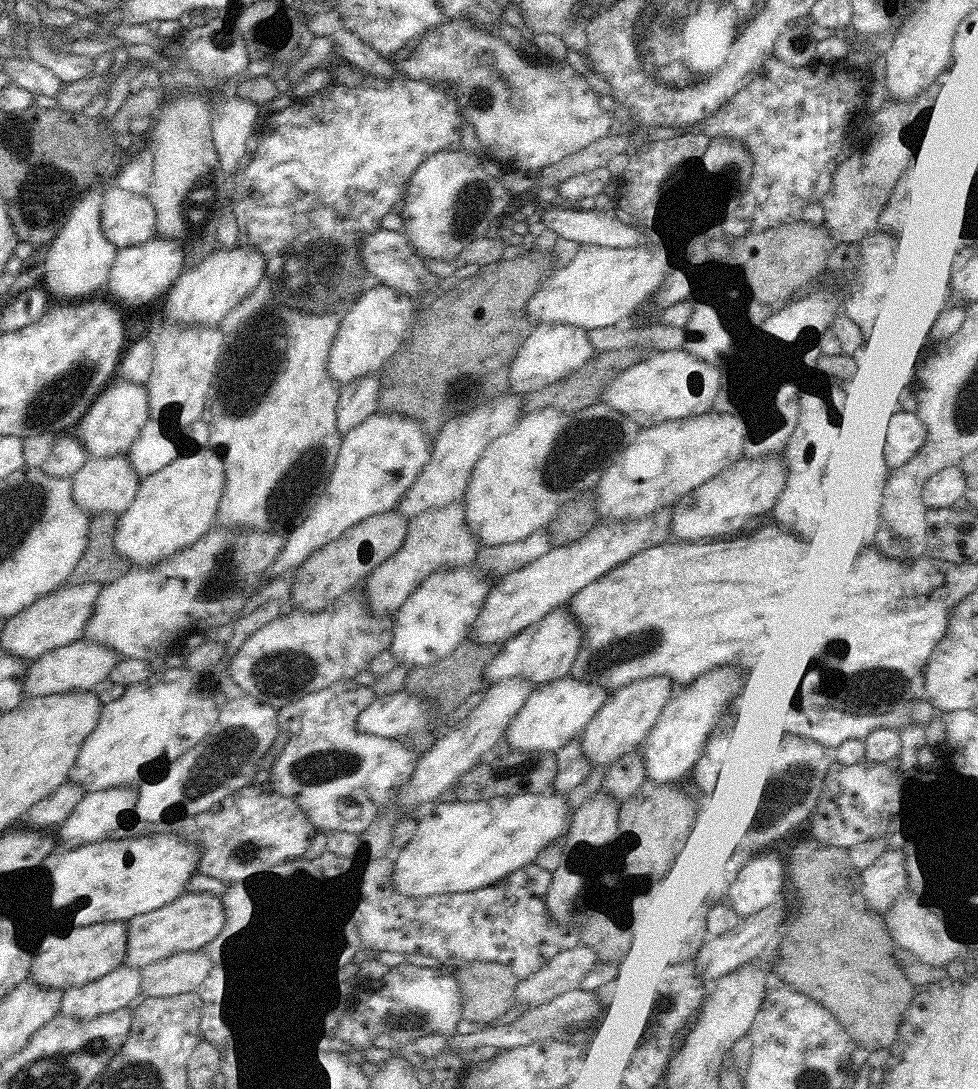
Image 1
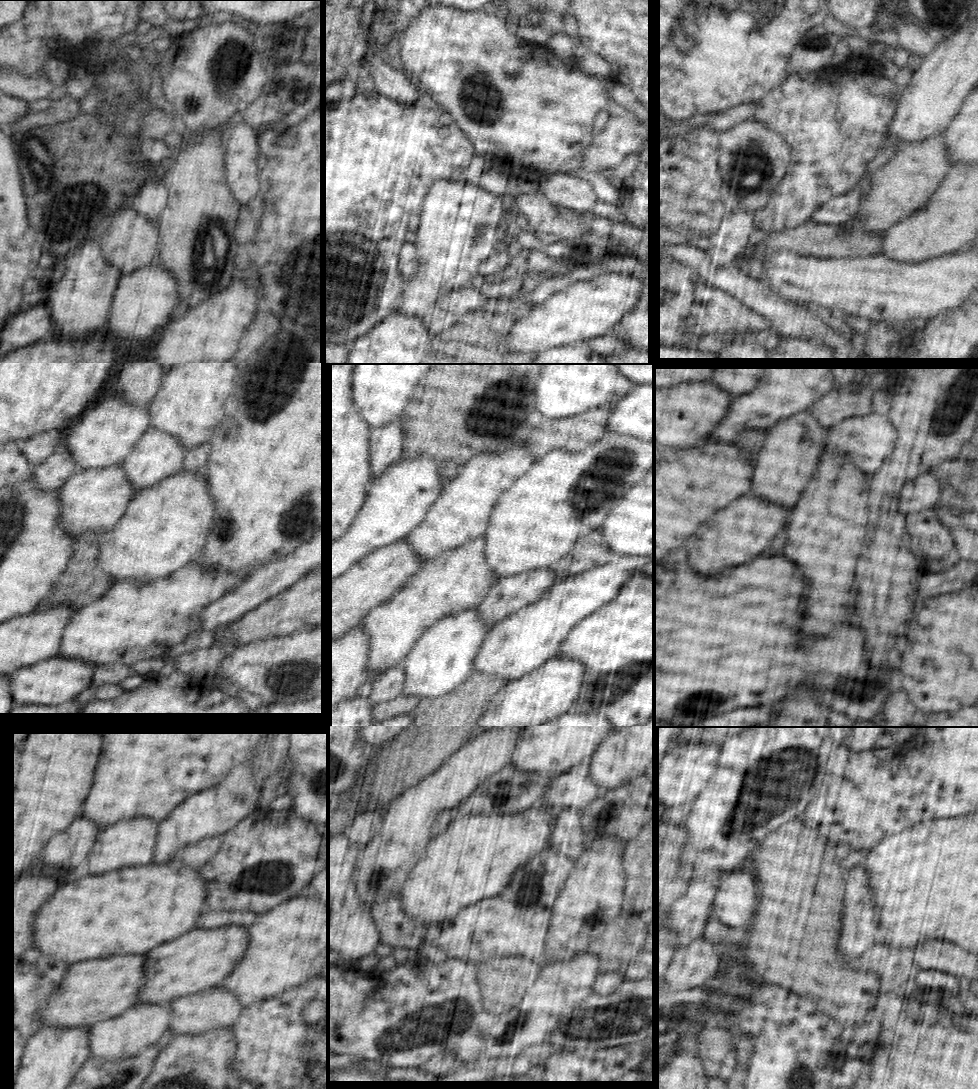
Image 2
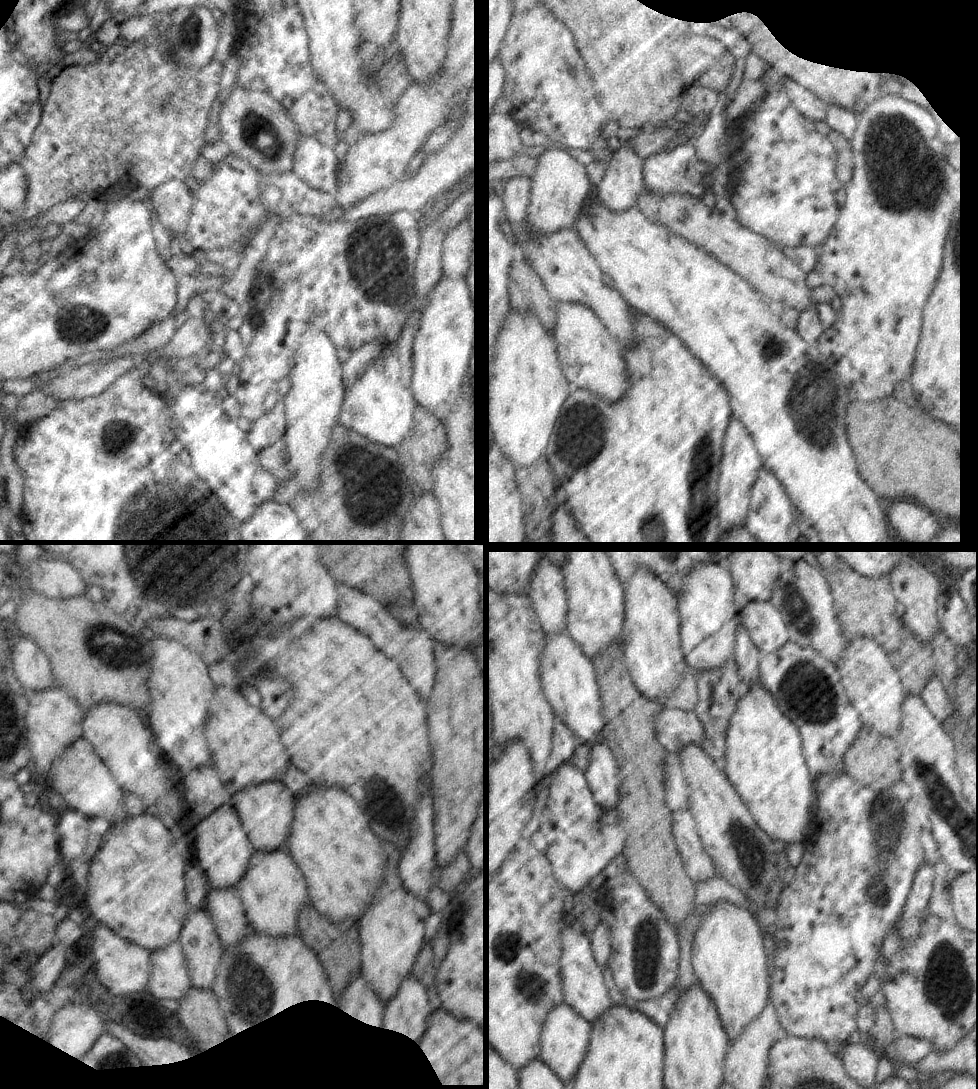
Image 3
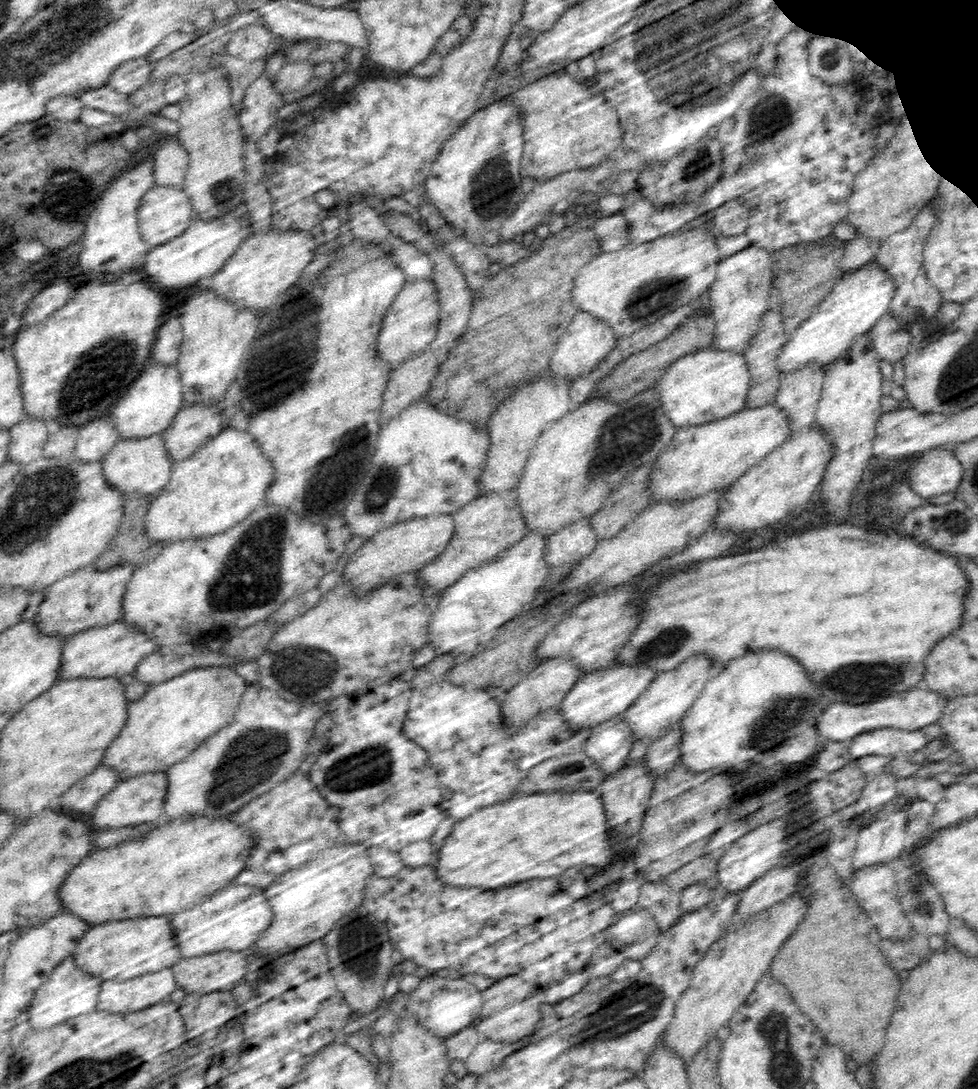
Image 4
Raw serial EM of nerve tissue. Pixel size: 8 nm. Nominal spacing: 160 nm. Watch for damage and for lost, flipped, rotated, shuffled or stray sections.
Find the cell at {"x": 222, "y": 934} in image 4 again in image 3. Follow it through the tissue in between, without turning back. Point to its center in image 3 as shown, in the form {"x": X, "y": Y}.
{"x": 695, "y": 1040}

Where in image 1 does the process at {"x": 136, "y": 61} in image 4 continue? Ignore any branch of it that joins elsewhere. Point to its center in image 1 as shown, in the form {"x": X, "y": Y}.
{"x": 70, "y": 68}

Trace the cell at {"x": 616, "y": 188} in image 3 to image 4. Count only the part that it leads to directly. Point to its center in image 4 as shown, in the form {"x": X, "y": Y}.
{"x": 940, "y": 471}

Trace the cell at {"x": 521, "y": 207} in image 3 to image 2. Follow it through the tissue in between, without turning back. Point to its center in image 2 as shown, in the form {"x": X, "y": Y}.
{"x": 839, "y": 404}

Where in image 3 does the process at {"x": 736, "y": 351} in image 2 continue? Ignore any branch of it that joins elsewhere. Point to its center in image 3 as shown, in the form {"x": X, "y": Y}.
{"x": 457, "y": 241}

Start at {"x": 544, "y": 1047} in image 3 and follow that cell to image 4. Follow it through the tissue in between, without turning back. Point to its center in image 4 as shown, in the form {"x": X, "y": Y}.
{"x": 141, "y": 798}

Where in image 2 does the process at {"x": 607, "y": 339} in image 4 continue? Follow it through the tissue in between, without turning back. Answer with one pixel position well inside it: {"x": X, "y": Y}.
{"x": 575, "y": 378}

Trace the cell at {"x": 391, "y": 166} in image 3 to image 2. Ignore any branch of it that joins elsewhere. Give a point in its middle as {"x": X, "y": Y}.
{"x": 873, "y": 287}

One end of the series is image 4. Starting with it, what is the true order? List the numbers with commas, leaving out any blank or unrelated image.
4, 1, 2, 3

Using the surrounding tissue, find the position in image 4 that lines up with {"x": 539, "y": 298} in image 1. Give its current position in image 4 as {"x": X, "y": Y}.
{"x": 562, "y": 307}

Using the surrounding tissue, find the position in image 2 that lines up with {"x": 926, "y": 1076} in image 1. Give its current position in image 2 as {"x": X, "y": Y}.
{"x": 910, "y": 1068}

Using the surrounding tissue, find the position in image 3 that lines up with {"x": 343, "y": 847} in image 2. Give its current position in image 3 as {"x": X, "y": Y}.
{"x": 684, "y": 834}

